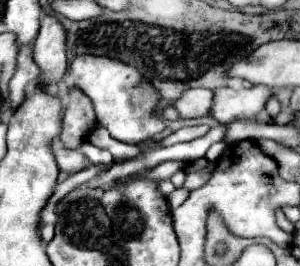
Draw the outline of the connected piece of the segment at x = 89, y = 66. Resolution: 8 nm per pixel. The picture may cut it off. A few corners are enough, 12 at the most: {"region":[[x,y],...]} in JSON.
{"region":[[106,56],[72,60],[96,124],[138,146],[166,128],[156,90]]}

